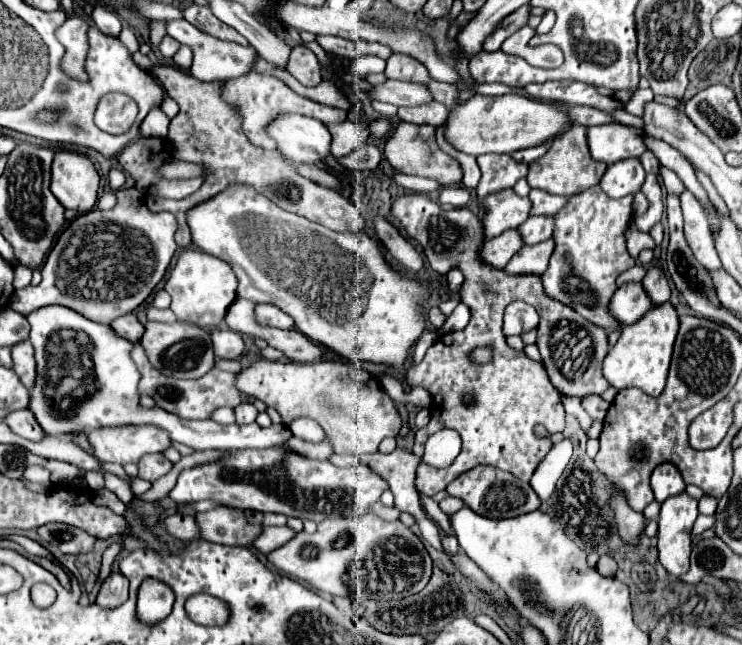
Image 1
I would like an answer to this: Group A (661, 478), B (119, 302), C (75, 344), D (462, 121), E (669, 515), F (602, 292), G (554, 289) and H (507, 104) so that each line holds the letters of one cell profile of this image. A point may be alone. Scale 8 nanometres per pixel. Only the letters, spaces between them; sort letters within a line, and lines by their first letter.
A
B
C
D H
E
F G

